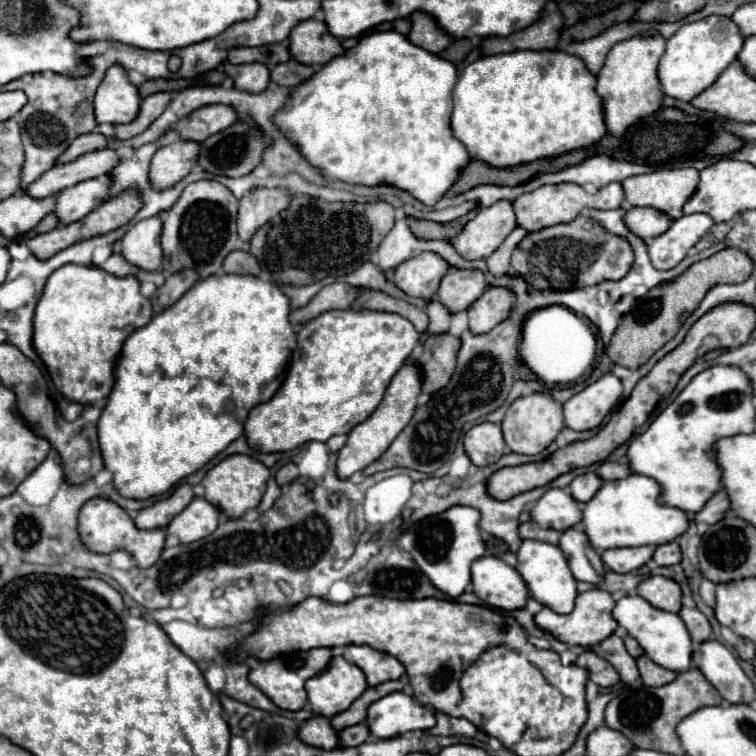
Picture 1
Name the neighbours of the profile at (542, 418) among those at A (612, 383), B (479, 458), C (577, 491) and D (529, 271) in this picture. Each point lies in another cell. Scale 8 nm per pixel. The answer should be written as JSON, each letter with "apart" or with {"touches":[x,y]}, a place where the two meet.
{"A":{"touches":[563,415]},"B":{"touches":[503,437]},"C":"apart","D":"apart"}

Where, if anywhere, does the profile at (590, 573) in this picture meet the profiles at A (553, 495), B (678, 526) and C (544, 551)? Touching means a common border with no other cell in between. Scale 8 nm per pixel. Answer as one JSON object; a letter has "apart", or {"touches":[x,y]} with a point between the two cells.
{"A":{"touches":[569,527]},"B":{"touches":[587,539]},"C":{"touches":[566,562]}}

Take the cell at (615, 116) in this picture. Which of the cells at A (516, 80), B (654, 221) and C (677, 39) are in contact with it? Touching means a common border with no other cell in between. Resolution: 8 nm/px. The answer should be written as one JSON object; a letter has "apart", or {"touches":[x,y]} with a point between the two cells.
{"A":{"touches":[602,103]},"B":"apart","C":{"touches":[657,69]}}

